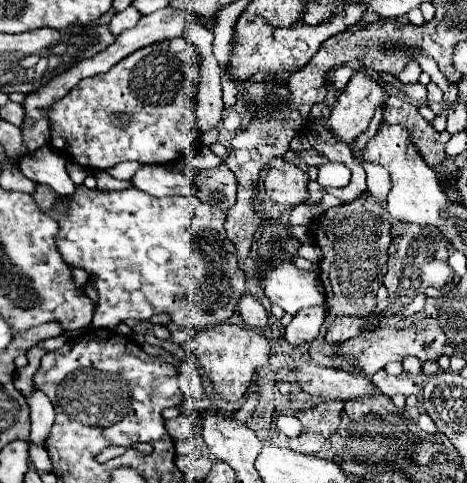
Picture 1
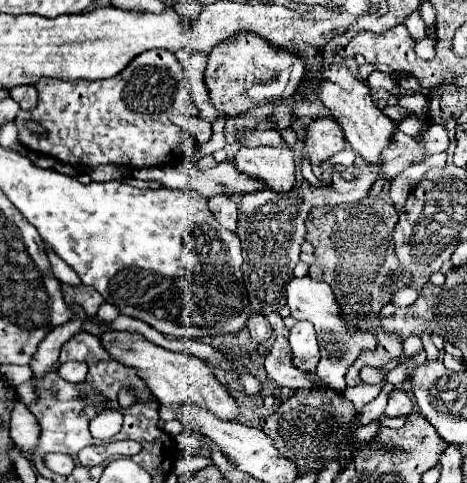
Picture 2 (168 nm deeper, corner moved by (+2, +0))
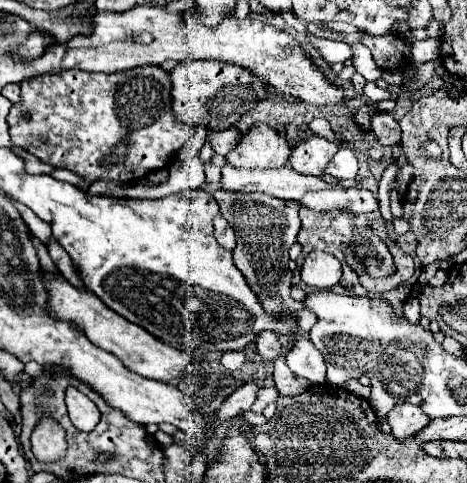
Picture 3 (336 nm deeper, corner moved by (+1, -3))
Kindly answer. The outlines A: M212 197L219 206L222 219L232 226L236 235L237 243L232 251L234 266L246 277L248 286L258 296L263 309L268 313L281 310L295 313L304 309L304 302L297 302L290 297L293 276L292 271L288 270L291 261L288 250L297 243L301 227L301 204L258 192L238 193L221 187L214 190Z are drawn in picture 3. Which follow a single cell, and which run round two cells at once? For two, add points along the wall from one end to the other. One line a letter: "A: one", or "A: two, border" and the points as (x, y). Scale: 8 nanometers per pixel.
A: one

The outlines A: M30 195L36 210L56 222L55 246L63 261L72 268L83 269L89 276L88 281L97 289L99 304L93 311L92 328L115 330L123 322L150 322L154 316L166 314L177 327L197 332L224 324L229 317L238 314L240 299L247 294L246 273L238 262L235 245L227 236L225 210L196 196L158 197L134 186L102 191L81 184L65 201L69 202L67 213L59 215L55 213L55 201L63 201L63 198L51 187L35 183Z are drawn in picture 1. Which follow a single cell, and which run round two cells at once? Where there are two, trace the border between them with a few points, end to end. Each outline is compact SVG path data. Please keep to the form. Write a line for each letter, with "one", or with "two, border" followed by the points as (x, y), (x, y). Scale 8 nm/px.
A: one

